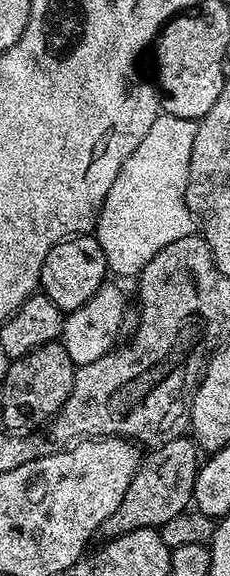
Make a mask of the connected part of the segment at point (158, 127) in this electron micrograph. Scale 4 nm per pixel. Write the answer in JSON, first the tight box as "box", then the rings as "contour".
{"box":[93,114,198,277],"contour":[[[166,114],[159,115],[153,122],[153,126],[149,126],[149,130],[145,133],[143,141],[137,146],[137,150],[133,150],[133,154],[129,154],[129,158],[125,158],[125,166],[121,166],[117,178],[113,178],[113,186],[109,186],[109,194],[105,194],[105,202],[99,211],[99,220],[95,223],[93,235],[97,238],[101,250],[105,250],[105,262],[114,275],[116,272],[119,276],[138,277],[143,268],[149,266],[149,262],[153,262],[153,258],[157,258],[157,254],[161,254],[161,250],[165,250],[165,246],[169,246],[169,242],[177,242],[177,238],[196,235],[197,217],[187,204],[187,179],[189,178],[189,162],[193,154],[193,138],[197,138],[198,129],[198,123],[189,118],[173,118]]]}

